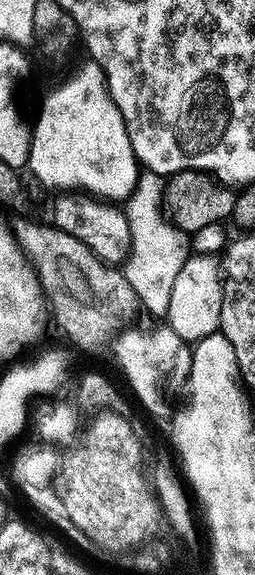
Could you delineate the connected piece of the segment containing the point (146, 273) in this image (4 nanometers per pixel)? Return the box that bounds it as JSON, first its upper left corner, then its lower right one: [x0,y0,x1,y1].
[124,174,190,318]

